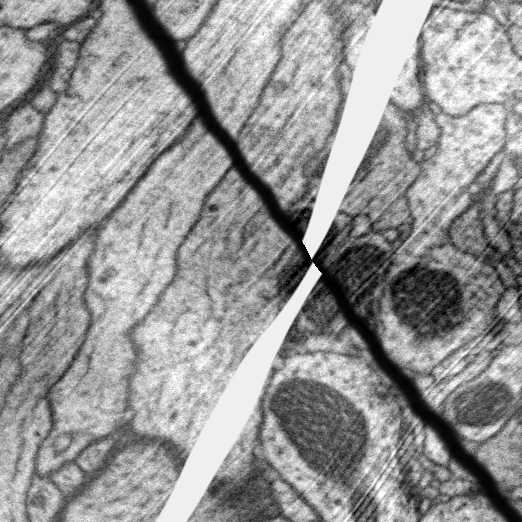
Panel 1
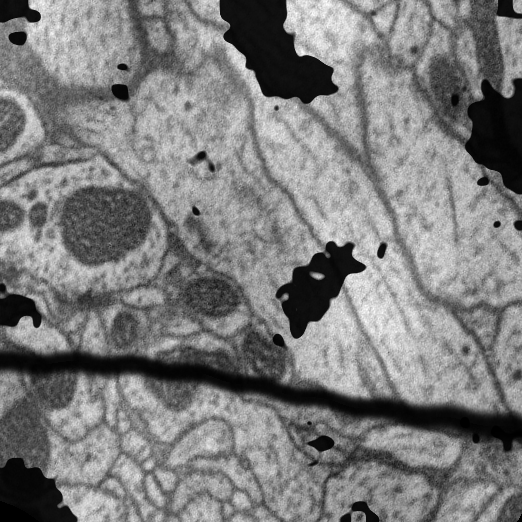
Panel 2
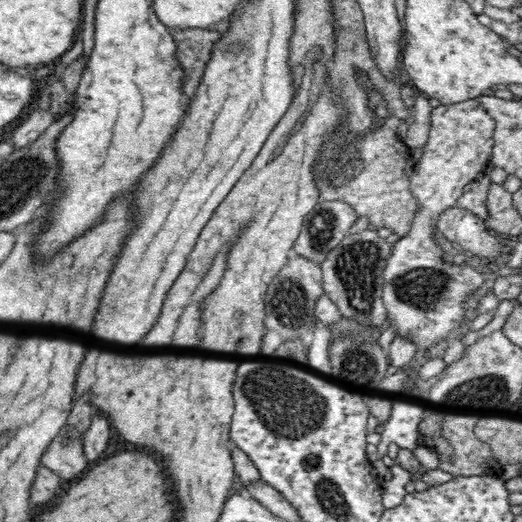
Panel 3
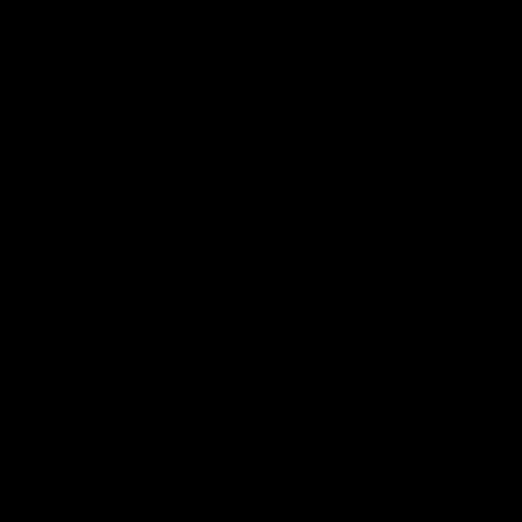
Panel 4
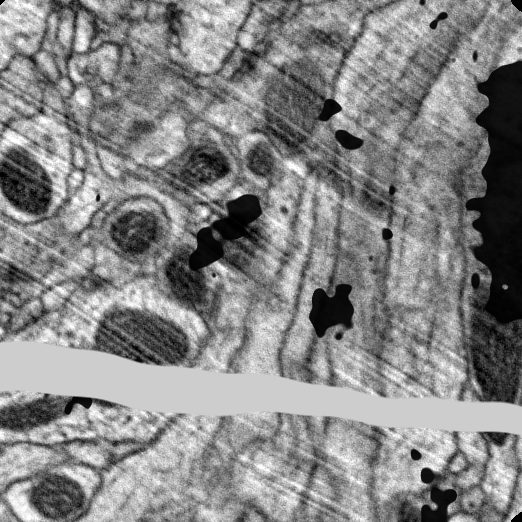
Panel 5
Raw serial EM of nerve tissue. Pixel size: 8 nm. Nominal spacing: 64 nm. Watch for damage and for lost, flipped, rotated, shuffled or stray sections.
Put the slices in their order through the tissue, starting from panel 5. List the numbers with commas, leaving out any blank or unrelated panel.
5, 3, 2, 1

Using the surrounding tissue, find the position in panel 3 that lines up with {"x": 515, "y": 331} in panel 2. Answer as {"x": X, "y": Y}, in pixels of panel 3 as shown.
{"x": 190, "y": 14}

